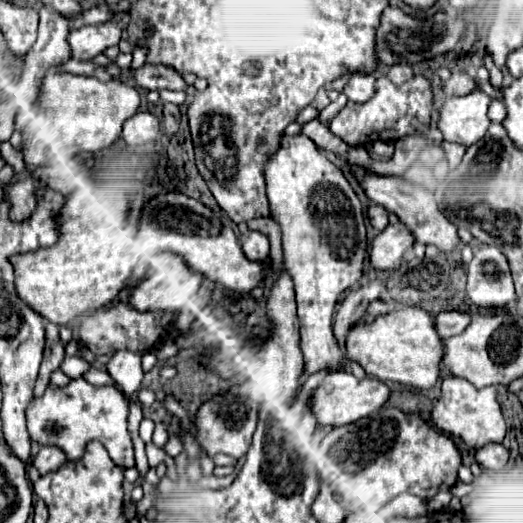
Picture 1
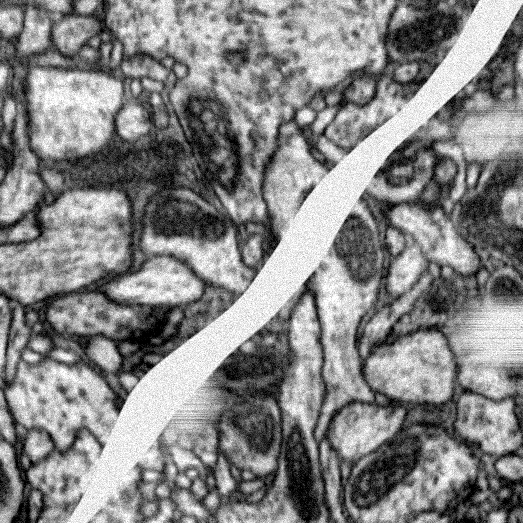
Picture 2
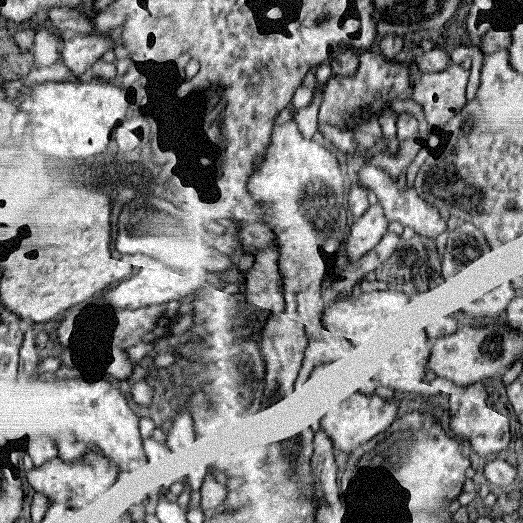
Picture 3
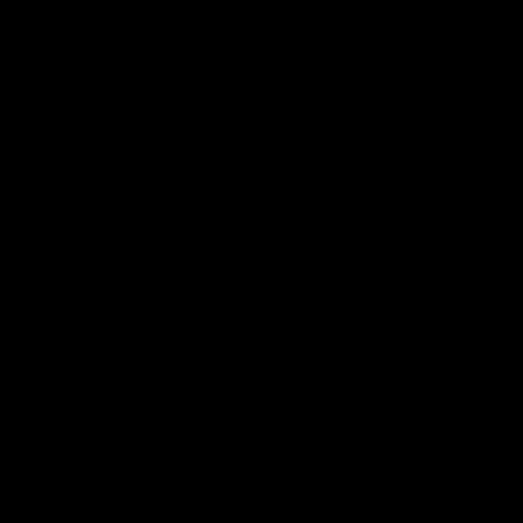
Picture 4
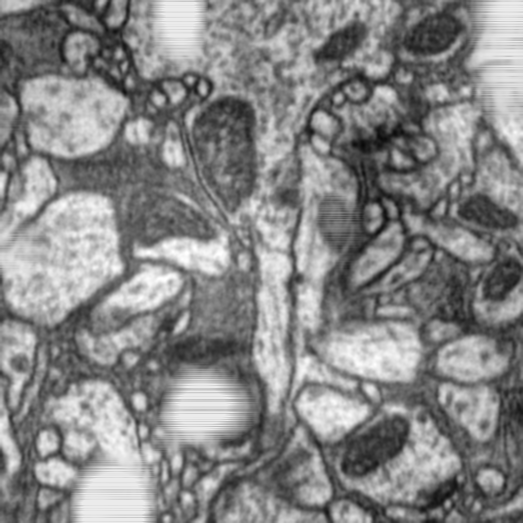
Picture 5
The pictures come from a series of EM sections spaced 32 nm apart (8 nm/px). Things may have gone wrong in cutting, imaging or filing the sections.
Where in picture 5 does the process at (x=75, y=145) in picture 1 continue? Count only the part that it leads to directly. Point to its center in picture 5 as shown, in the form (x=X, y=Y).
(x=60, y=118)

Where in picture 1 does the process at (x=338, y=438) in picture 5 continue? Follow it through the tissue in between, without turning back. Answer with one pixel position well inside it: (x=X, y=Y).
(x=341, y=399)

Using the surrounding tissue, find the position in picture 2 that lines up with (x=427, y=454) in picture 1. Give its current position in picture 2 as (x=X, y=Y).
(x=446, y=467)

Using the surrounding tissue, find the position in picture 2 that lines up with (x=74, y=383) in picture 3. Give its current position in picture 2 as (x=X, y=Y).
(x=60, y=367)

